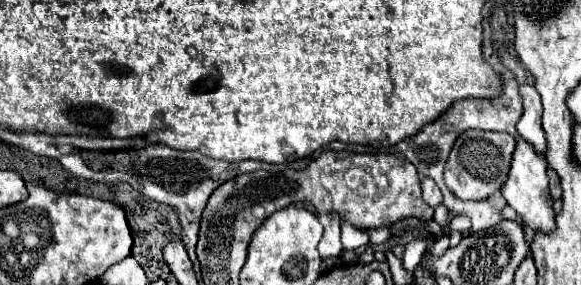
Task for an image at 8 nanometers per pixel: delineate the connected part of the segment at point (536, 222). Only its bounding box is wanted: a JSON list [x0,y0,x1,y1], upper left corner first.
[501,135,555,231]

